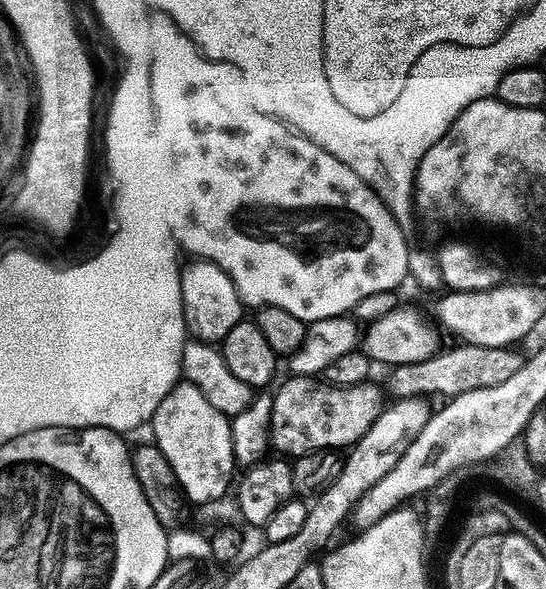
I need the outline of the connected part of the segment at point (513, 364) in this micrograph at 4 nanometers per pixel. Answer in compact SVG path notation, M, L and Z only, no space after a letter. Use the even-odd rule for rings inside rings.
M466 343L456 344L456 349L444 348L434 353L432 357L419 363L396 365L390 370L386 388L391 388L390 396L395 399L405 397L429 397L436 393L442 399L450 399L461 395L462 392L476 390L483 387L495 387L504 383L505 379L512 378L513 373L522 367L524 358L518 357L512 348L481 347ZM447 349L447 350L446 350Z

